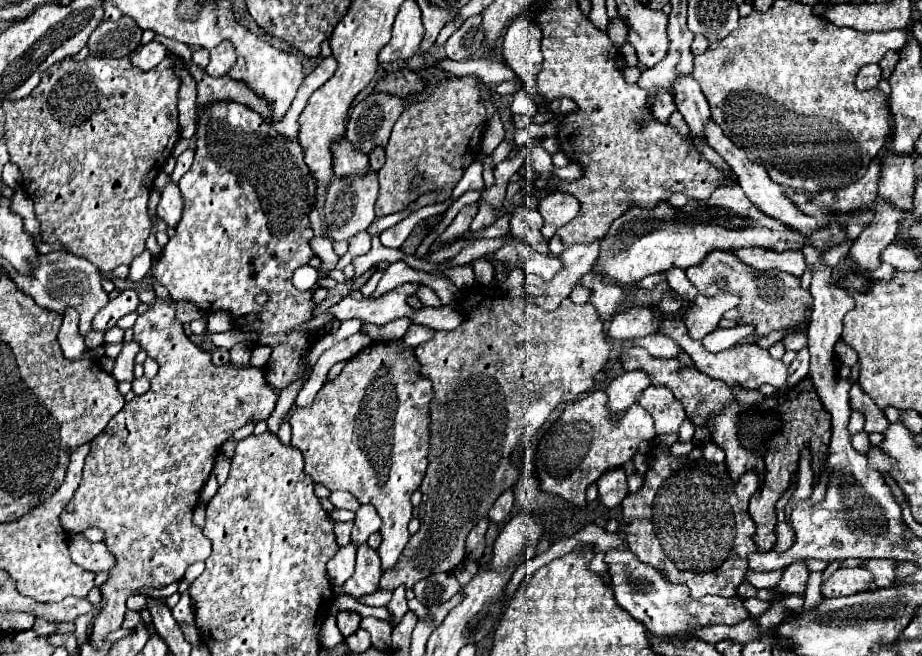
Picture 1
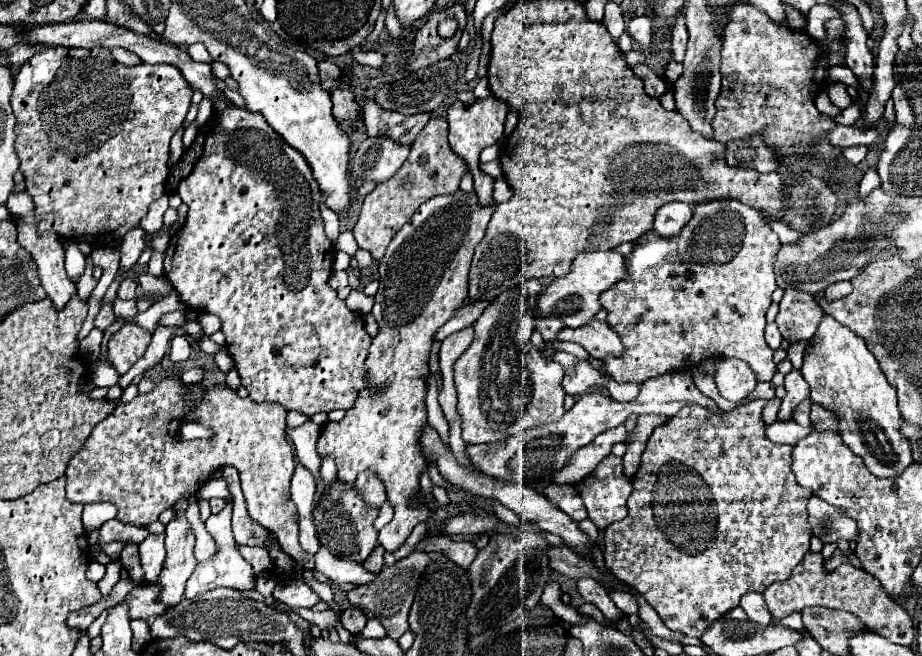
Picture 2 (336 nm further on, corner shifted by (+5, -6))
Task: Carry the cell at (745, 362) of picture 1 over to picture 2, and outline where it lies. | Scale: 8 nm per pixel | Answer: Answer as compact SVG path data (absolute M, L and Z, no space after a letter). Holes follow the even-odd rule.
M723 359L717 363L715 383L721 397L729 401L745 399L757 385L753 369L741 359Z

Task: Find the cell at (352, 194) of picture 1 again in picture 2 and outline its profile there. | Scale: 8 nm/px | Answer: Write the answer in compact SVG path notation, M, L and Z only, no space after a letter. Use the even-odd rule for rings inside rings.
M369 137L351 157L351 179L363 179L381 185L389 181L397 173L397 169L401 169L407 155L409 147L399 145L397 141L391 141L387 137Z

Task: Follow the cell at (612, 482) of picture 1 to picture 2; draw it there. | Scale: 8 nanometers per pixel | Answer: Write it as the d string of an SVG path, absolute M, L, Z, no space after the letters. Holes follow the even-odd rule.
M609 455L587 479L581 499L587 507L589 519L599 529L605 529L607 525L627 517L627 497L631 491L631 479L623 473L623 461Z

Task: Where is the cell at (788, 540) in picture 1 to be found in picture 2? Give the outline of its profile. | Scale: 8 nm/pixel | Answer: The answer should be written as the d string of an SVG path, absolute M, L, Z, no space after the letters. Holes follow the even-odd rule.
M753 399L751 403L745 403L733 411L719 411L719 413L711 413L699 405L687 405L675 417L671 417L667 421L667 425L657 427L655 433L651 433L651 437L647 441L647 447L641 455L641 465L633 477L633 493L627 499L629 515L623 521L613 523L605 529L603 555L605 555L607 569L615 577L629 583L633 589L637 589L647 599L647 603L659 613L659 617L663 619L663 623L669 629L681 631L689 637L701 637L719 617L723 617L727 611L735 609L739 605L739 599L745 593L749 593L749 591L763 593L771 583L785 581L787 577L791 577L793 567L797 563L801 563L805 553L809 551L811 531L807 525L807 499L811 497L811 489L801 487L795 481L795 475L791 473L793 445L779 445L779 443L769 441L763 435L765 423L761 419L761 409L767 403L769 403L767 399Z

